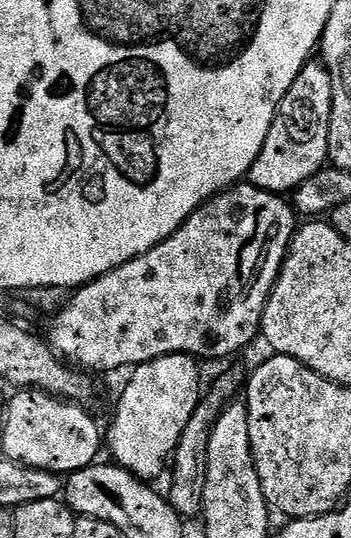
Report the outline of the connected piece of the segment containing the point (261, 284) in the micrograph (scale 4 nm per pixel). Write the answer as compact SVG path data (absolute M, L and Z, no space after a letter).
M248 184L231 186L229 189L223 190L215 197L210 198L208 202L204 202L170 238L163 240L158 246L148 250L144 256L131 260L127 264L107 272L103 277L96 278L95 281L80 287L72 295L74 298L58 312L57 319L53 322L53 331L47 334L48 341L66 362L86 372L117 370L120 366L126 366L126 368L142 366L145 362L150 362L159 356L167 356L168 354L191 354L198 360L225 358L228 354L237 354L244 346L251 345L255 340L258 341L265 305L271 296L273 285L281 271L281 265L285 262L285 254L289 251L291 240L298 229L299 215L296 209L282 195L268 194L267 191Z

